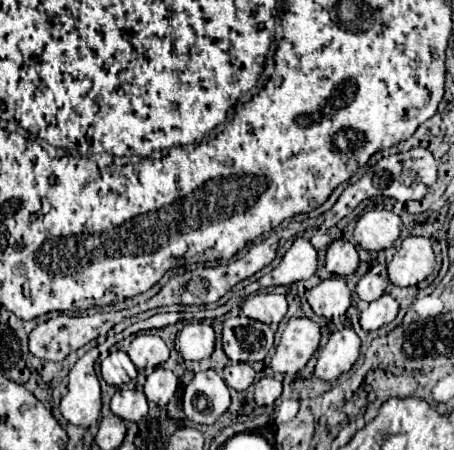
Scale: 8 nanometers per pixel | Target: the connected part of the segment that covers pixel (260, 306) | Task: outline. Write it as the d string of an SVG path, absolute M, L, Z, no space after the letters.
M252 294L242 302L244 316L248 316L252 320L260 320L260 322L272 326L272 330L284 318L286 308L288 308L286 296L282 296L282 294Z

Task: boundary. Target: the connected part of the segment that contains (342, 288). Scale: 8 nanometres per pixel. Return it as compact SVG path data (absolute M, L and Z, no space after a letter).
M328 278L322 280L318 286L310 290L308 304L312 306L314 314L330 318L338 327L345 326L345 312L350 306L350 288L342 278Z

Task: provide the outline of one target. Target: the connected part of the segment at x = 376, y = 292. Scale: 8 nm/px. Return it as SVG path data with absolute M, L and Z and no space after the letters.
M366 274L360 278L360 282L356 284L356 294L366 300L366 302L374 302L378 300L384 290L388 286L388 280L384 280L382 276L372 276L372 274Z

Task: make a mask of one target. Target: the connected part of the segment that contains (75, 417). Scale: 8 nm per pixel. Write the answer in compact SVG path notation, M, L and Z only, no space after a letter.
M92 348L70 370L68 394L60 402L60 412L70 424L88 428L98 422L102 408L100 382L94 372L94 362L98 357L99 351Z

